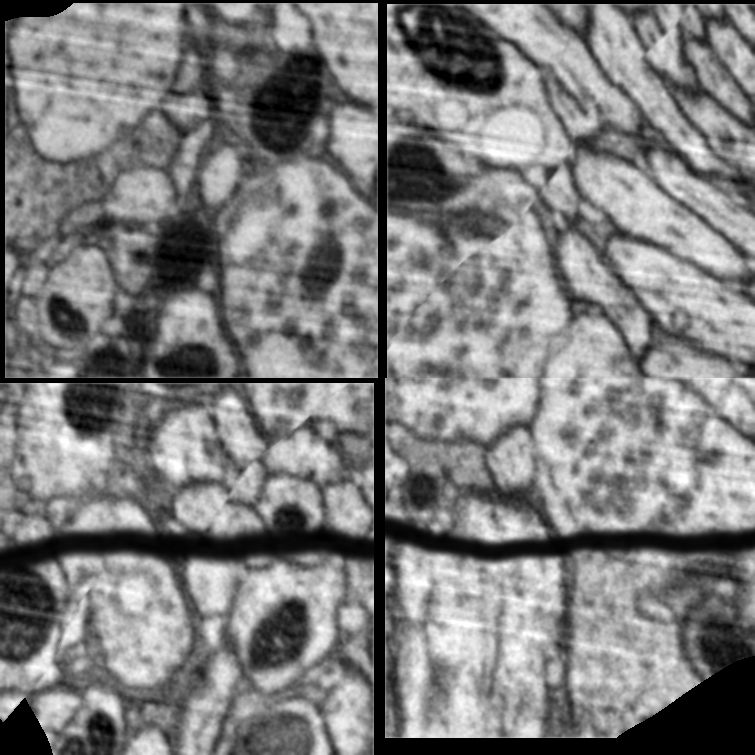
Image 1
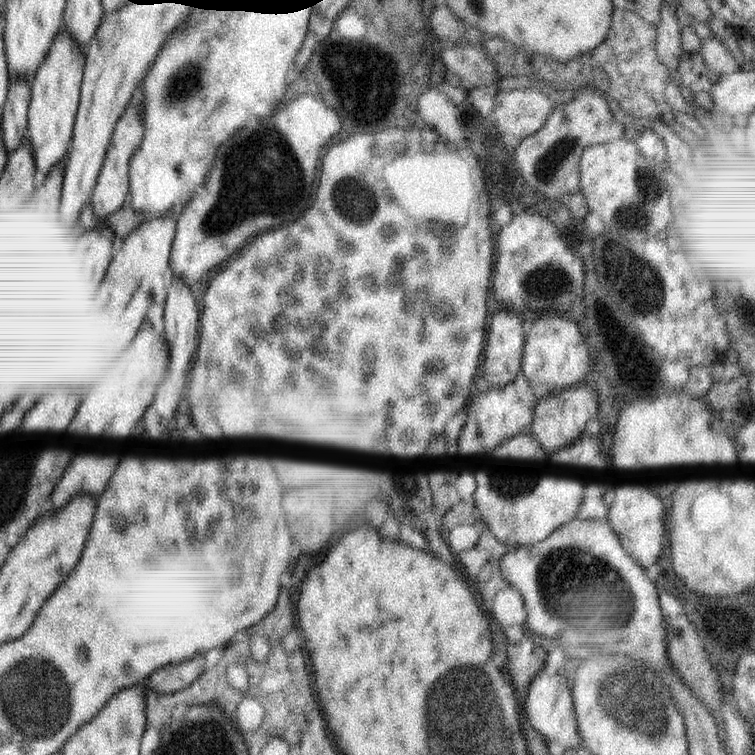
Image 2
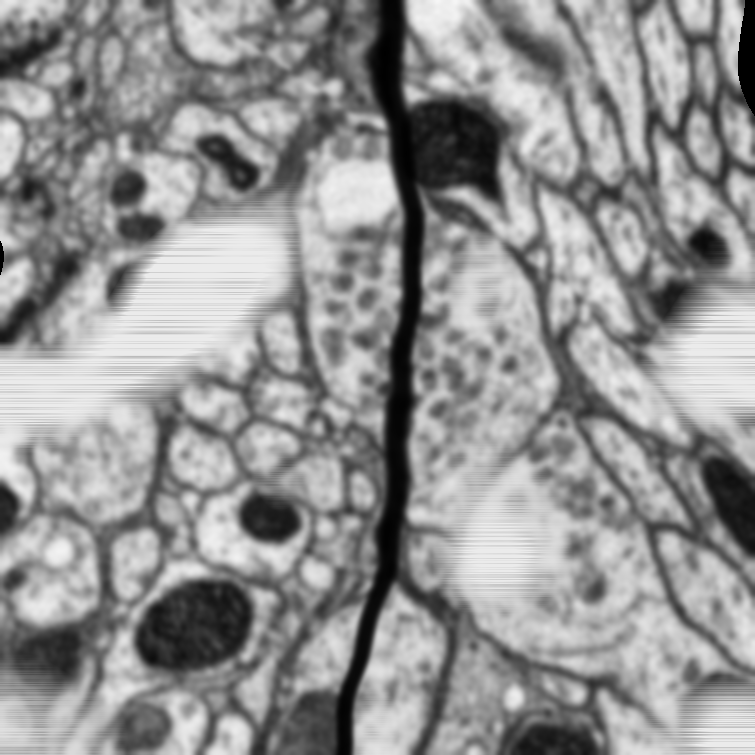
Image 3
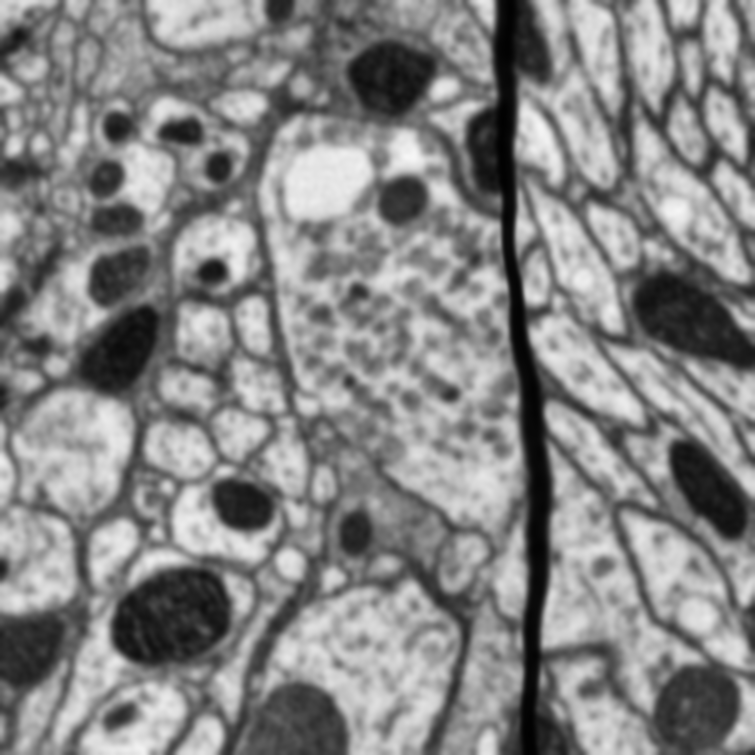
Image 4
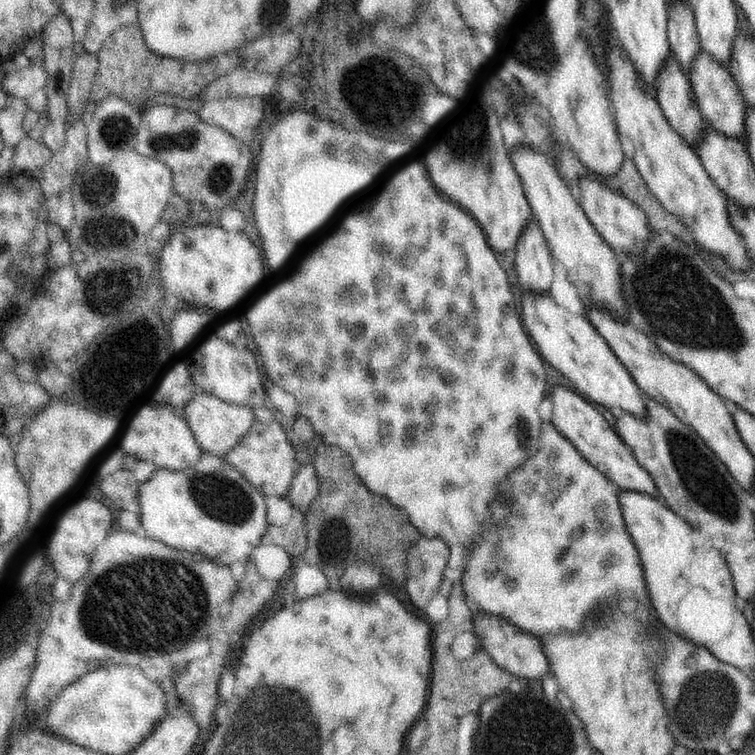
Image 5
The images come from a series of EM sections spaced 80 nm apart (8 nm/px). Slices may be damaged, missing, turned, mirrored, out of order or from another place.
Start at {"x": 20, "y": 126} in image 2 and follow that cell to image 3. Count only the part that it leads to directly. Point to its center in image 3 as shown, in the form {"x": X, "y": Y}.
{"x": 707, "y": 81}

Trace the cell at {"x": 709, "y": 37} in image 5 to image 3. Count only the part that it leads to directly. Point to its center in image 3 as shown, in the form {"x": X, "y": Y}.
{"x": 730, "y": 41}

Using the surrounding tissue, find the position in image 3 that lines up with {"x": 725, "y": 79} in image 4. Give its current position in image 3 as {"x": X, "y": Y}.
{"x": 722, "y": 67}

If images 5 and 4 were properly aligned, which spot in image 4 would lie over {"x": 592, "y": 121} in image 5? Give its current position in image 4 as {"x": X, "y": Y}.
{"x": 582, "y": 133}

